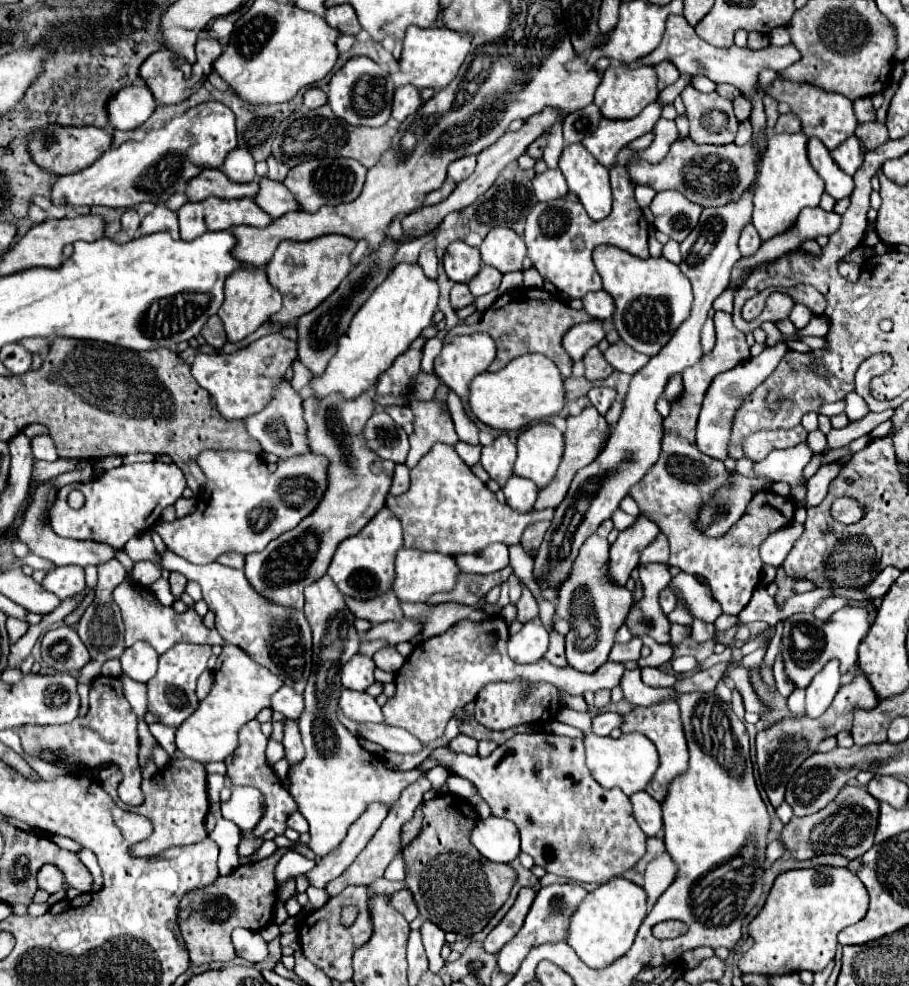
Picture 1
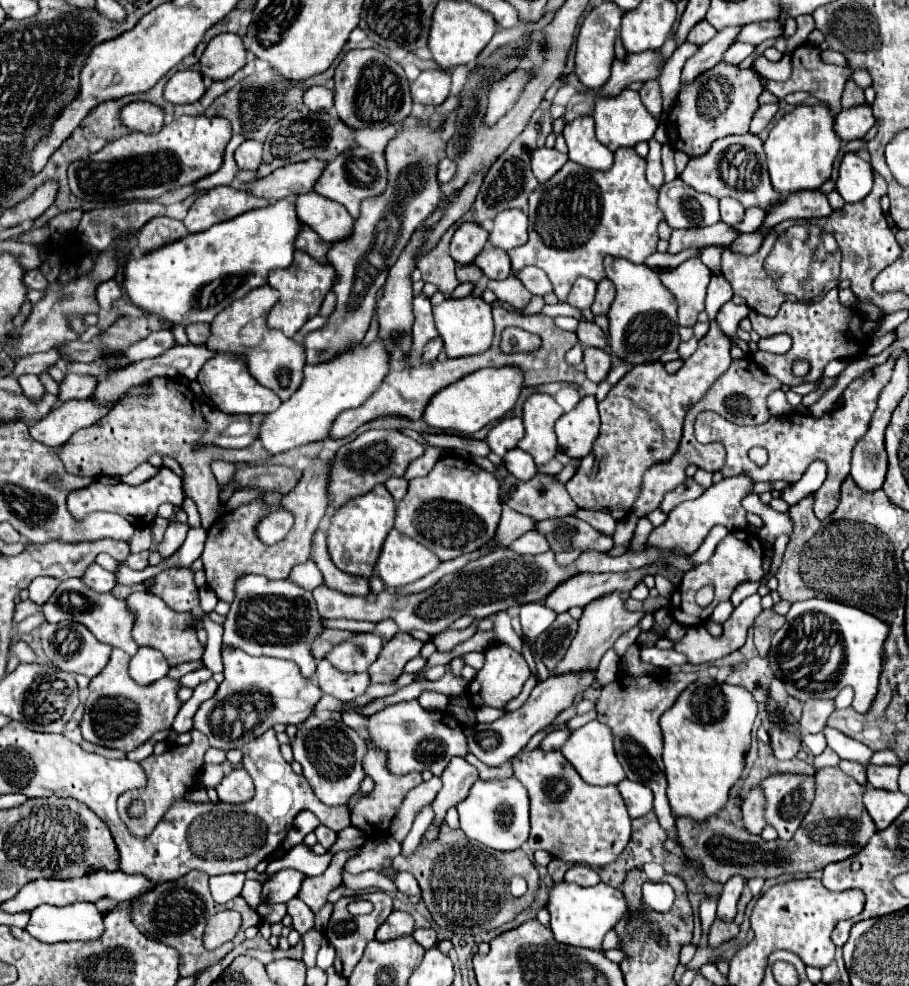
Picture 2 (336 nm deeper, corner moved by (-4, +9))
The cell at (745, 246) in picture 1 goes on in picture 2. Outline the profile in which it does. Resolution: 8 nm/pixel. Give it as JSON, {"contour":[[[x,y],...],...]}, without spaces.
{"contour":[[[724,197],[720,199],[720,215],[726,225],[734,225],[736,221],[740,221],[740,217],[744,217],[744,207],[736,199]]]}

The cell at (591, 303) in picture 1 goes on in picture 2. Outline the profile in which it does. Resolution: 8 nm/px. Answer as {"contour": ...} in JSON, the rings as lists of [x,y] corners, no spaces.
{"contour":[[[578,277],[570,289],[568,303],[576,309],[588,309],[594,301],[594,295],[596,295],[596,281],[588,277]]]}

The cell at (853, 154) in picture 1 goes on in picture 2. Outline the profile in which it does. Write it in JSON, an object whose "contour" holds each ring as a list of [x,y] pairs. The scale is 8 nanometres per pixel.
{"contour":[[[864,103],[864,105],[850,107],[850,109],[842,109],[836,115],[834,129],[844,141],[852,141],[852,139],[864,137],[870,131],[870,127],[874,125],[874,121],[876,119],[872,115],[872,107],[868,103]]]}

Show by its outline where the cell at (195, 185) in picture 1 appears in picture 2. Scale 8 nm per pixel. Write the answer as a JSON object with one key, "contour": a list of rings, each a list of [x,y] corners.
{"contour":[[[308,159],[280,167],[268,177],[252,181],[252,193],[264,199],[286,199],[290,195],[308,193],[314,189],[314,183],[320,179],[326,165],[326,161]]]}

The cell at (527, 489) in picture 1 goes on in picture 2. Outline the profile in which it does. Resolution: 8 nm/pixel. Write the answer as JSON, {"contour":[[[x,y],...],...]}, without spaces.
{"contour":[[[518,447],[510,449],[504,455],[504,465],[506,465],[506,471],[512,473],[514,477],[520,477],[520,481],[528,481],[538,473],[536,463],[532,461],[532,457],[528,453],[524,453],[522,449],[518,449]]]}

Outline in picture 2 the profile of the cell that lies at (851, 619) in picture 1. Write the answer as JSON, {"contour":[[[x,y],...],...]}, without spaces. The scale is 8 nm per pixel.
{"contour":[[[808,599],[790,607],[786,623],[772,637],[768,653],[774,677],[784,683],[790,697],[798,701],[834,699],[840,689],[854,689],[854,709],[866,713],[878,691],[888,625],[856,607],[830,599]]]}

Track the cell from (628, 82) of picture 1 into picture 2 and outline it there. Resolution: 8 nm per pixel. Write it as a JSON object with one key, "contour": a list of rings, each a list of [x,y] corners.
{"contour":[[[624,89],[618,97],[598,97],[594,107],[594,121],[596,121],[596,137],[602,145],[606,145],[610,151],[616,151],[618,147],[634,147],[642,141],[650,141],[658,121],[640,105],[640,95],[636,91]]]}

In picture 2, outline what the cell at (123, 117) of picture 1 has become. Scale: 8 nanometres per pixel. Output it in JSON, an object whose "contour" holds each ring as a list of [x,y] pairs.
{"contour":[[[184,69],[172,75],[164,97],[172,103],[196,103],[206,93],[206,81],[198,69]]]}

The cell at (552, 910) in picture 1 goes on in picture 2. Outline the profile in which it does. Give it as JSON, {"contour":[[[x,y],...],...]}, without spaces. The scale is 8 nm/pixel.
{"contour":[[[574,865],[566,871],[564,881],[568,883],[578,883],[582,887],[590,887],[590,885],[598,885],[600,883],[600,875],[596,873],[596,869],[588,867],[588,865]]]}

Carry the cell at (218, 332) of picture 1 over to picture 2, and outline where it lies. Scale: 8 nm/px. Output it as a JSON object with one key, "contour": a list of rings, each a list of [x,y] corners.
{"contour":[[[186,325],[188,341],[194,345],[202,345],[208,339],[208,333],[210,333],[210,325]]]}

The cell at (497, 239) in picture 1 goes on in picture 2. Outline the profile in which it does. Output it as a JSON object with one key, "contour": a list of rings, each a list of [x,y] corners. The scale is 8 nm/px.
{"contour":[[[520,209],[498,213],[490,233],[490,243],[498,249],[510,251],[516,245],[524,245],[524,241],[528,241],[528,217]]]}

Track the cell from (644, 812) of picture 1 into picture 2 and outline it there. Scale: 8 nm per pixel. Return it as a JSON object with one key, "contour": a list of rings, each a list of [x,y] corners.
{"contour":[[[624,779],[616,787],[626,803],[630,817],[640,817],[640,815],[652,811],[652,791],[646,785],[632,783],[632,781]]]}

